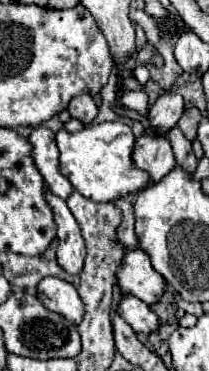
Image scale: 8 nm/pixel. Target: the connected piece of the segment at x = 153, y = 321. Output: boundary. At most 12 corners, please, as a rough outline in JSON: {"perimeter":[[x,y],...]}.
{"perimeter":[[123,295],[119,315],[139,333],[159,329],[155,313],[137,297]]}

